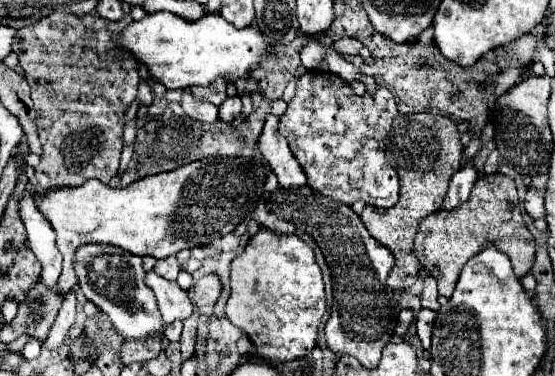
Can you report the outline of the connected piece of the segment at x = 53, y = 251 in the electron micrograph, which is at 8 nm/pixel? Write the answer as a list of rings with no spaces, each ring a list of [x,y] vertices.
[[[28,183],[26,193],[22,197],[22,223],[28,233],[28,247],[42,263],[42,279],[46,285],[54,287],[62,271],[62,253],[56,247],[56,237],[54,231],[50,229],[50,223],[42,217],[42,213],[38,213],[34,199],[30,197],[34,189],[36,187]]]

